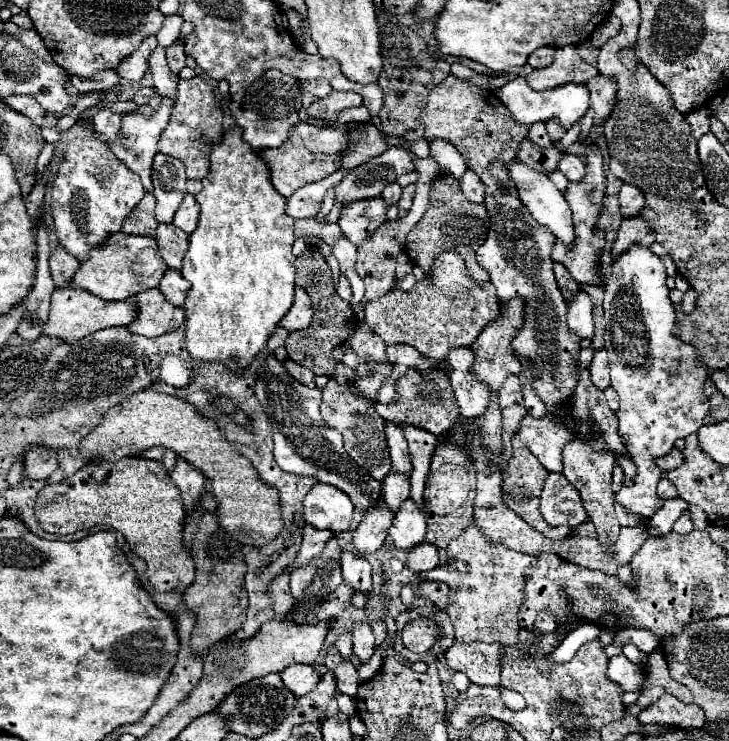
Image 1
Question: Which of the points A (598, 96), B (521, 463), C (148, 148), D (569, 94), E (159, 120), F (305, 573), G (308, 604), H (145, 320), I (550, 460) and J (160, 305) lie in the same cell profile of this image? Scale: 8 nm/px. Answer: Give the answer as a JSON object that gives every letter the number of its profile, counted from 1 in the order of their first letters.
{"A":1,"B":2,"C":3,"D":4,"E":3,"F":5,"G":5,"H":6,"I":7,"J":6}

